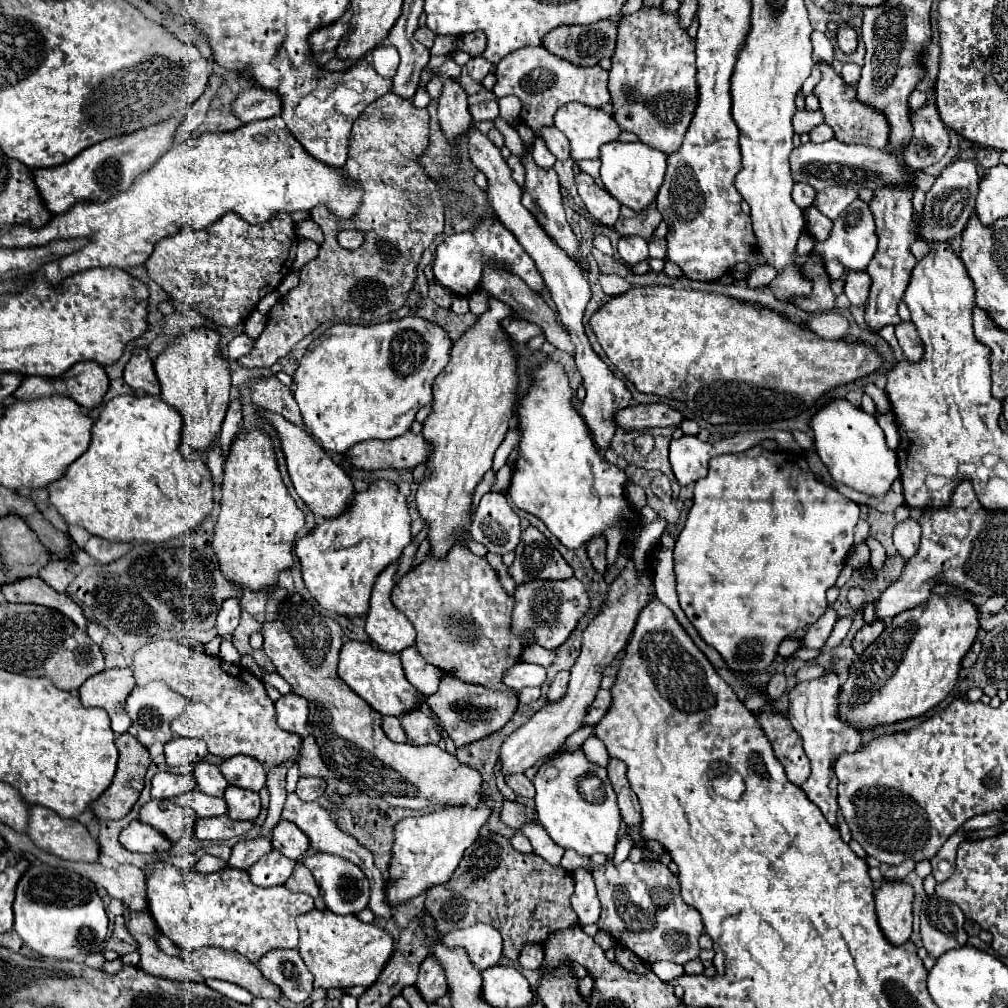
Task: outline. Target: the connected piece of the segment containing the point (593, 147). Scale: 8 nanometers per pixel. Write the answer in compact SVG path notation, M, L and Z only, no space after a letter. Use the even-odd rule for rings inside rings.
M581 102L561 106L555 114L555 128L569 138L573 160L599 158L599 146L619 140L623 132L611 114Z

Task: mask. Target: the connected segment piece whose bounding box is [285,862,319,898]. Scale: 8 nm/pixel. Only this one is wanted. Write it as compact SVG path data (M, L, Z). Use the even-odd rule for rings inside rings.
M297 862L295 866L295 872L291 874L291 878L285 882L287 890L291 892L305 892L313 898L319 896L319 890L317 890L317 884L315 884L315 878L305 870L305 866L301 866L301 862Z

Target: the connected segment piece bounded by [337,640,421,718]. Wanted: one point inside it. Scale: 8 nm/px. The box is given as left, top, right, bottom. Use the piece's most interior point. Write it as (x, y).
(376, 676)

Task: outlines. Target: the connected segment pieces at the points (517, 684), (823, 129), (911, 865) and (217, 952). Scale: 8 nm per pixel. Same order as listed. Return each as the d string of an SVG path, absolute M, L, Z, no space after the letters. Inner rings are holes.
M521 662L517 666L513 666L513 670L509 670L509 674L505 674L505 684L515 688L515 690L523 690L529 686L543 686L547 676L547 670L539 664L527 664Z
M827 124L815 126L809 134L811 134L811 142L827 142L833 138L833 130Z
M905 860L903 864L899 866L893 866L885 872L885 880L903 880L911 870L915 870L915 860Z
M205 948L205 950L185 950L183 958L203 976L217 978L225 982L233 982L245 990L249 990L257 998L277 1000L281 990L273 986L273 982L265 980L261 970L249 962L245 956L233 950L221 948Z

